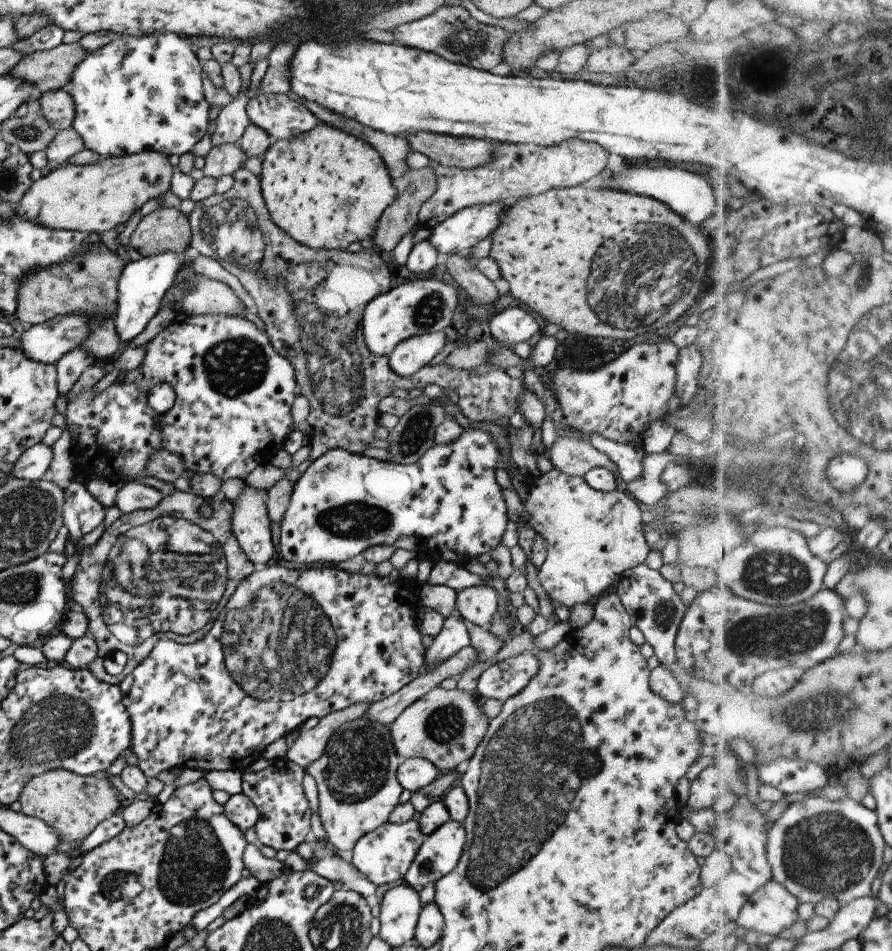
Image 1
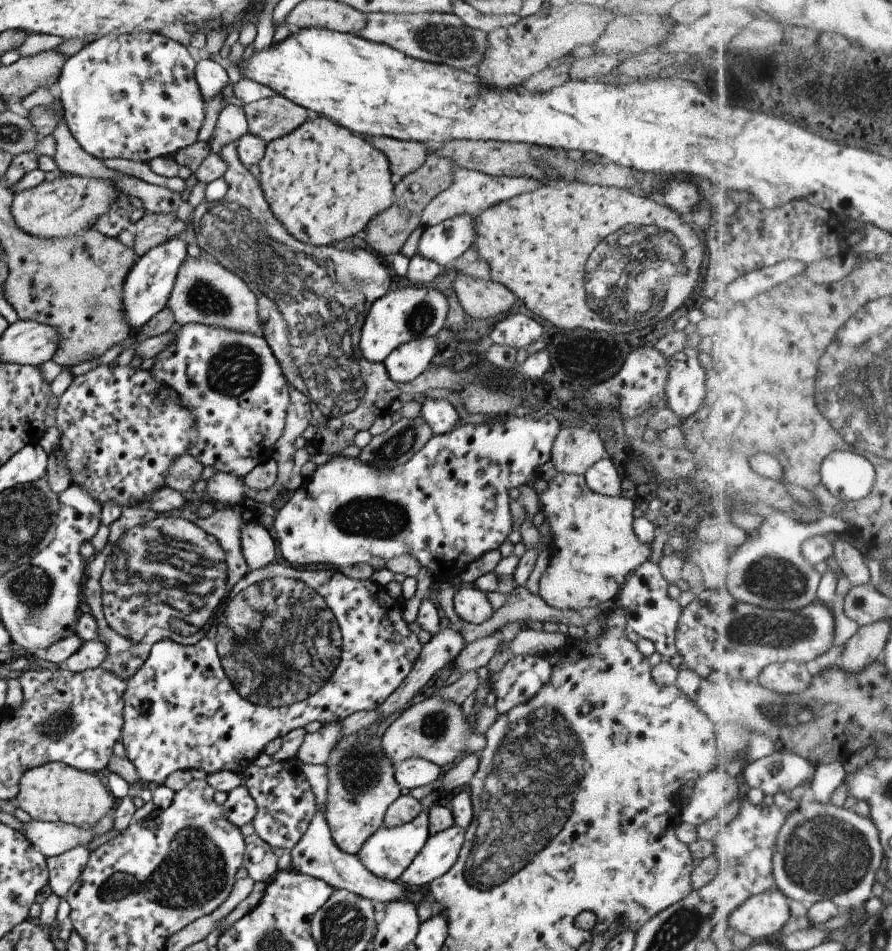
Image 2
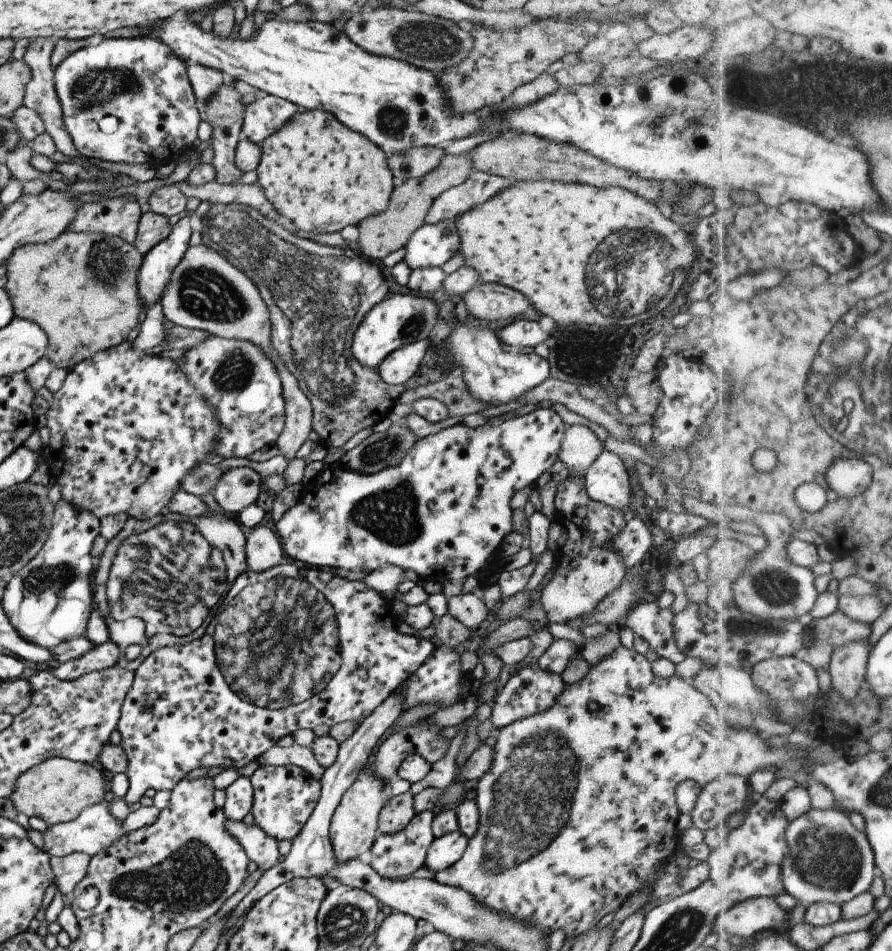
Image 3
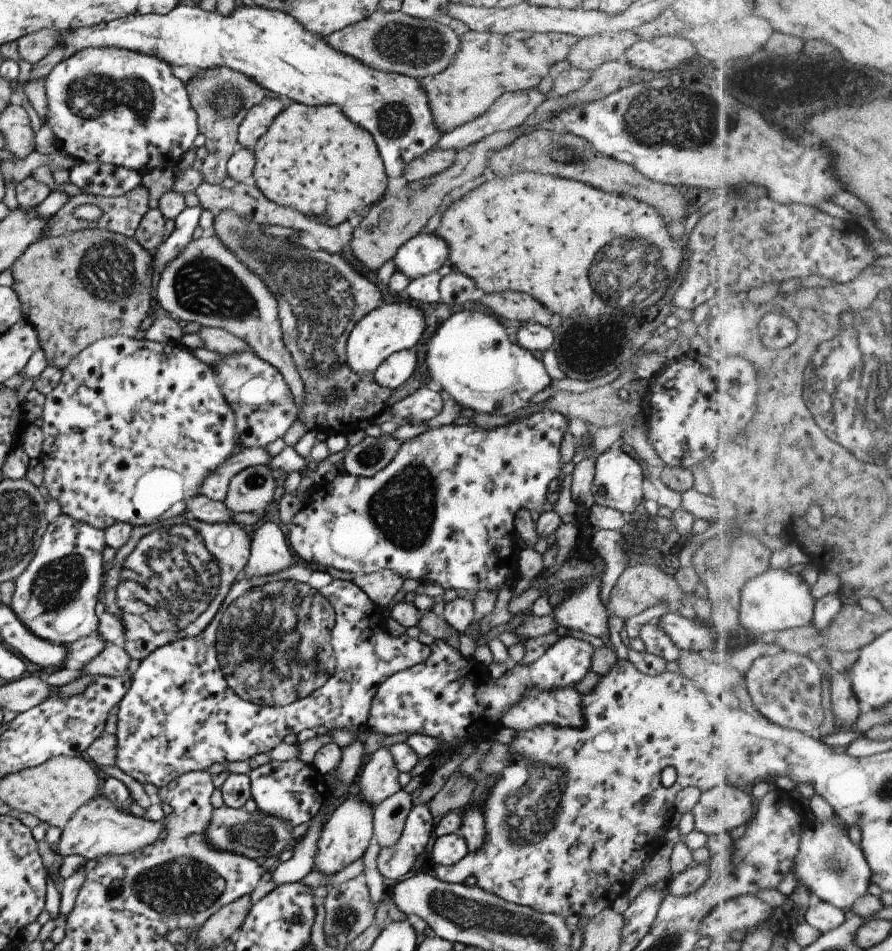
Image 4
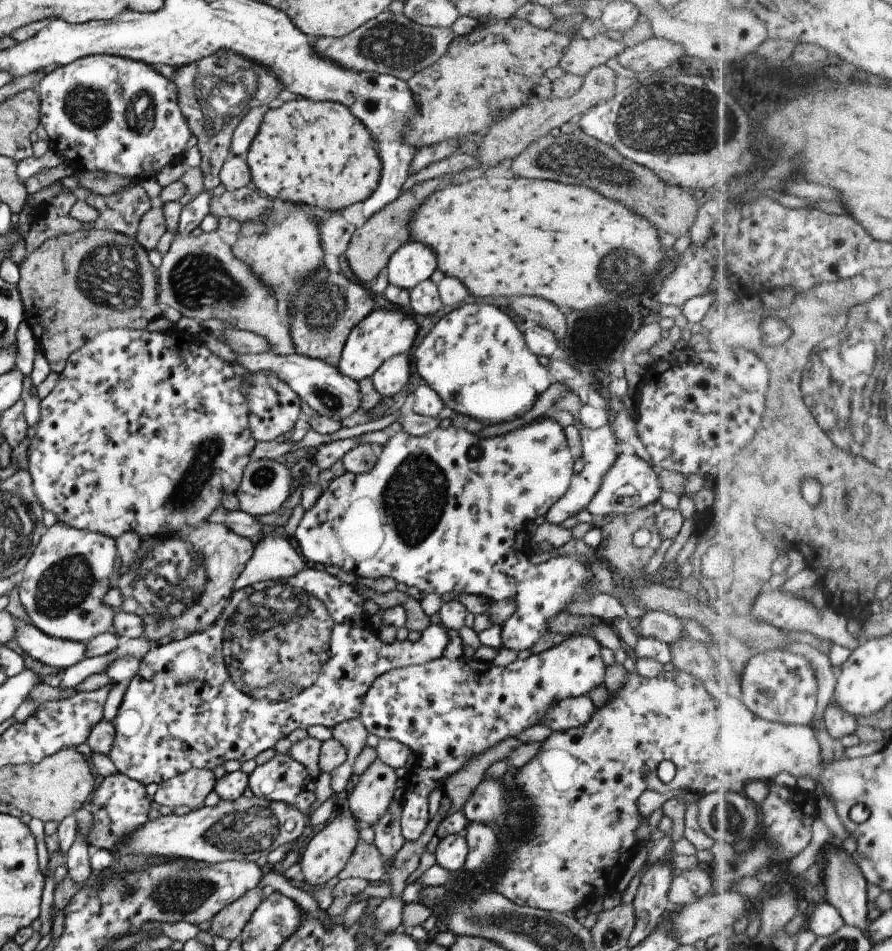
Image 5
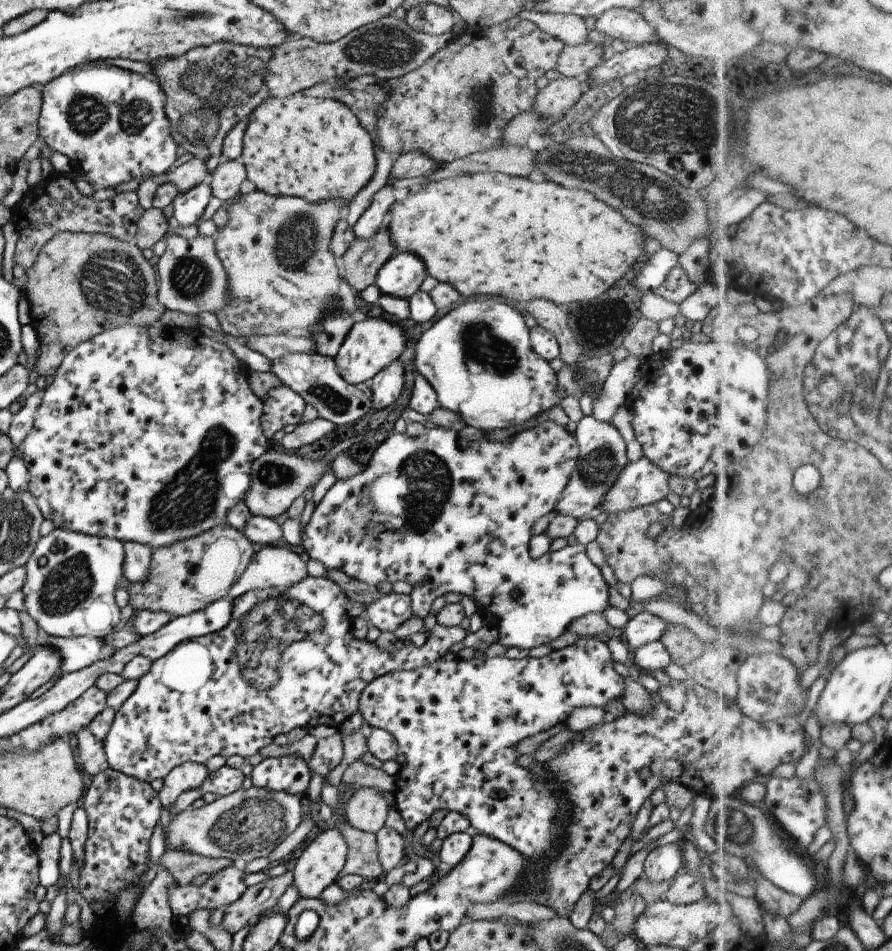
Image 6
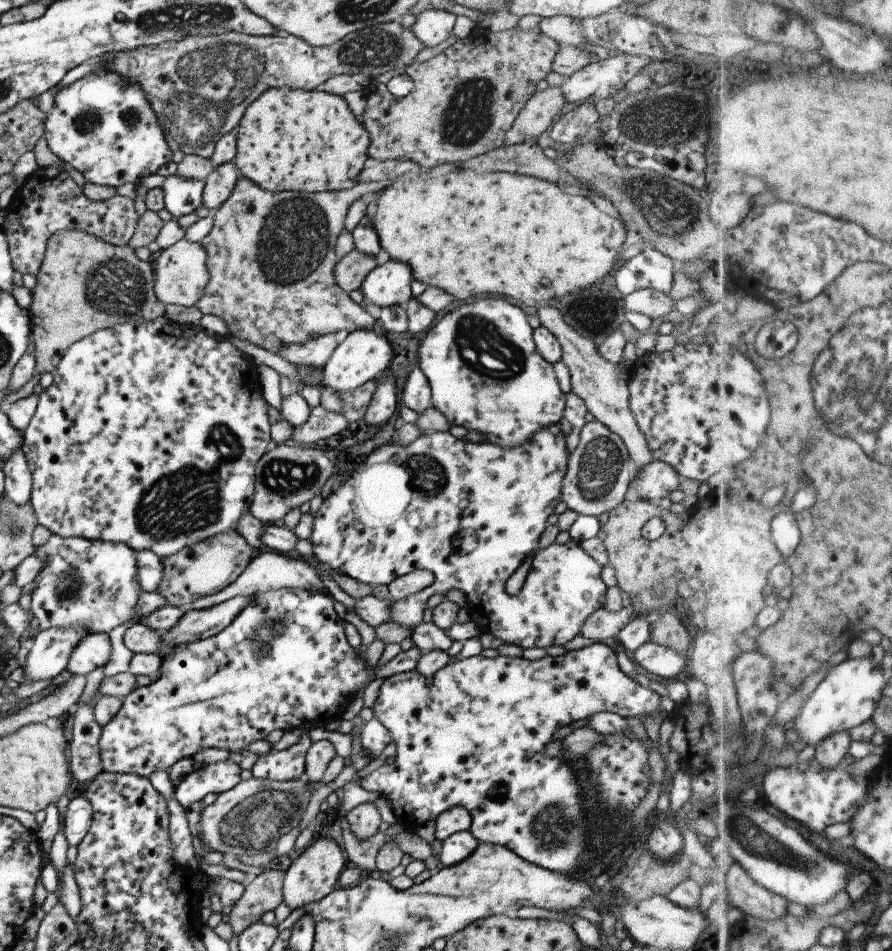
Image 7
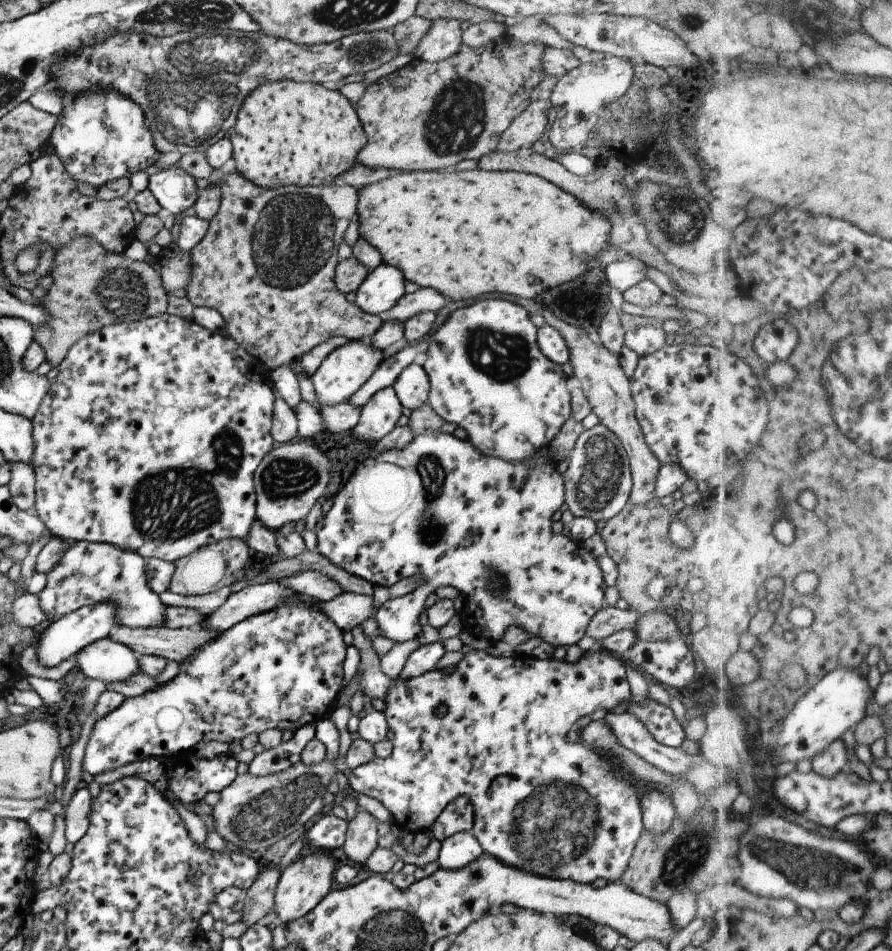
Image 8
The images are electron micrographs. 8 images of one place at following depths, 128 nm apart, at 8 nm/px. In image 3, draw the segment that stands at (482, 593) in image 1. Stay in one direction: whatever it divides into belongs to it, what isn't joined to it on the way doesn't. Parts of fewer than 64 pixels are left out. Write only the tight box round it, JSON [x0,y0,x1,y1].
[446,593,490,629]

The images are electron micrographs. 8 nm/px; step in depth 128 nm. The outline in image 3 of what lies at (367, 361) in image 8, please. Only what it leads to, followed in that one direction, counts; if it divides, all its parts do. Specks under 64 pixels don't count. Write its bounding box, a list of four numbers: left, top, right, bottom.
[350,294,437,368]

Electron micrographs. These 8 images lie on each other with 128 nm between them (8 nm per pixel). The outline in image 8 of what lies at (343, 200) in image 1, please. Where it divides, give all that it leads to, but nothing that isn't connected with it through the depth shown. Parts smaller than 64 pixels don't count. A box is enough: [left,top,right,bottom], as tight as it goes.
[227,79,366,189]

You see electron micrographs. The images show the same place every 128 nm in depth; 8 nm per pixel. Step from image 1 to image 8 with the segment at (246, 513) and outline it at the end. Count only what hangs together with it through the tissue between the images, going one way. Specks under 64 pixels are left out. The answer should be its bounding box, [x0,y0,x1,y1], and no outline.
[158,571,342,615]

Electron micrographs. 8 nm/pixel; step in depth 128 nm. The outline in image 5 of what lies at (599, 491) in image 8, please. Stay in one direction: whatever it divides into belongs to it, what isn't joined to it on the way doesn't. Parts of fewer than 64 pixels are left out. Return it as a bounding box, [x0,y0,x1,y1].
[544,424,617,525]

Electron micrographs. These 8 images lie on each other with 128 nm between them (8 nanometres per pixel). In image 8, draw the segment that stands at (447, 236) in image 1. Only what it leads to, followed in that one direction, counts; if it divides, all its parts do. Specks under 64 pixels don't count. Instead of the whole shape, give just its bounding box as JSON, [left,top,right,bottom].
[355,263,404,315]

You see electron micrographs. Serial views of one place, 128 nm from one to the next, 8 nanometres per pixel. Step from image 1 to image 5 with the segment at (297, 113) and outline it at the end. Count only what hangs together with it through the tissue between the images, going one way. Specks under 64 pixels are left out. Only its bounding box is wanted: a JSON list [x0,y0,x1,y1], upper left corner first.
[230,105,267,158]

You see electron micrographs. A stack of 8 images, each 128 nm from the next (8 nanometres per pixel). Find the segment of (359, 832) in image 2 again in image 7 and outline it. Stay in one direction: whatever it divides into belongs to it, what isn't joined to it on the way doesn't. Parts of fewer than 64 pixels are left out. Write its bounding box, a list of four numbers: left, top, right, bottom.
[282,837,345,911]

